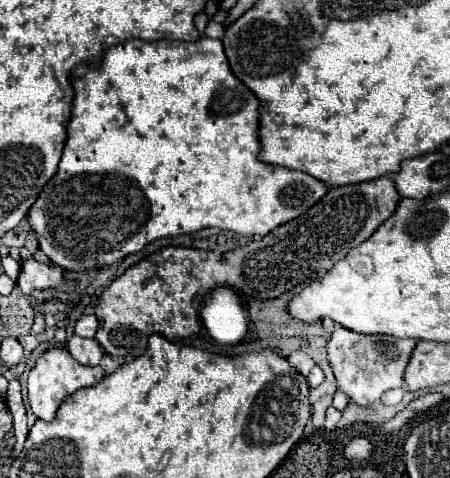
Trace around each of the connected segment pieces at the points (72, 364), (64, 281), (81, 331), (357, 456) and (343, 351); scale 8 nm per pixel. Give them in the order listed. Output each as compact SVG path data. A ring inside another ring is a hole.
M50 348L48 352L44 352L34 368L30 370L28 376L28 400L30 400L30 408L36 414L36 418L52 422L56 418L56 412L60 408L60 404L74 394L80 388L88 388L88 386L96 386L100 380L104 378L104 370L100 366L82 366L78 364L70 352L66 348Z
M28 258L22 262L20 276L16 280L20 292L30 296L36 290L58 290L58 292L72 292L78 288L76 280L64 278L64 268L50 262L42 264L34 258Z
M94 314L83 315L76 322L76 334L82 338L94 338L98 330L98 320Z
M356 436L344 446L344 458L350 462L364 462L372 456L372 444L366 436Z
M340 324L334 326L334 332L328 340L328 362L338 380L338 388L346 392L358 406L372 406L380 400L386 390L400 388L404 368L416 348L416 338L396 338L386 334L358 334Z

